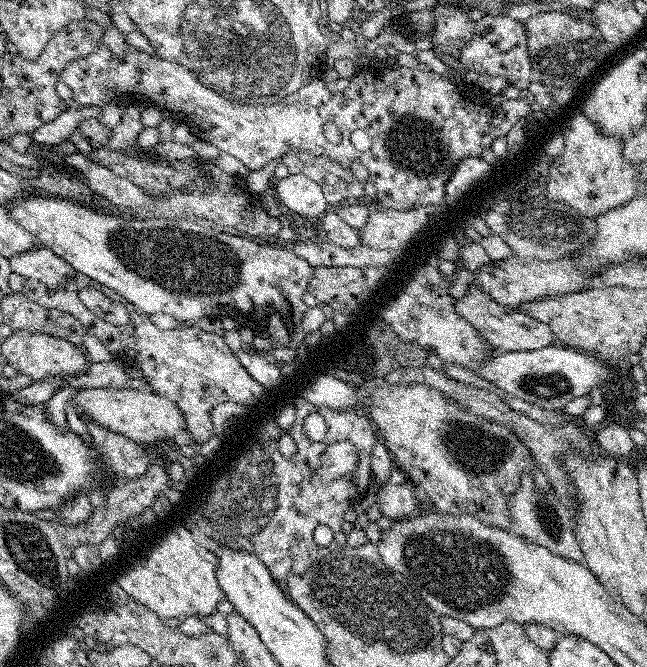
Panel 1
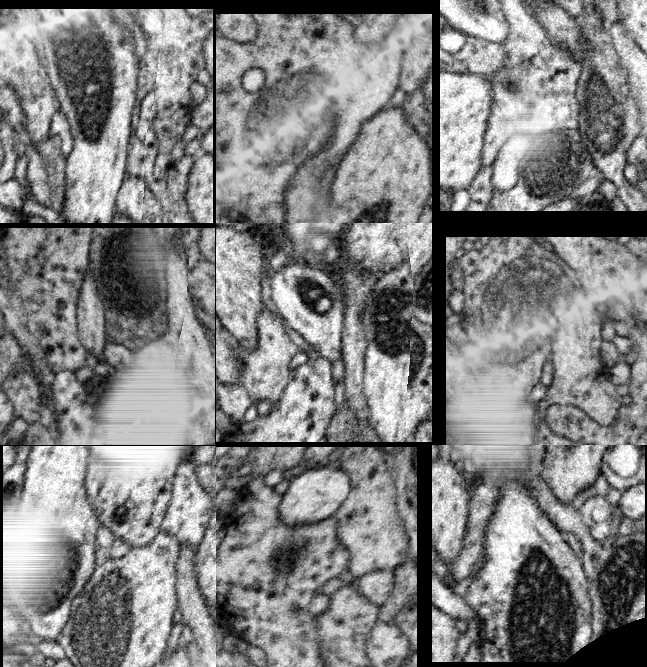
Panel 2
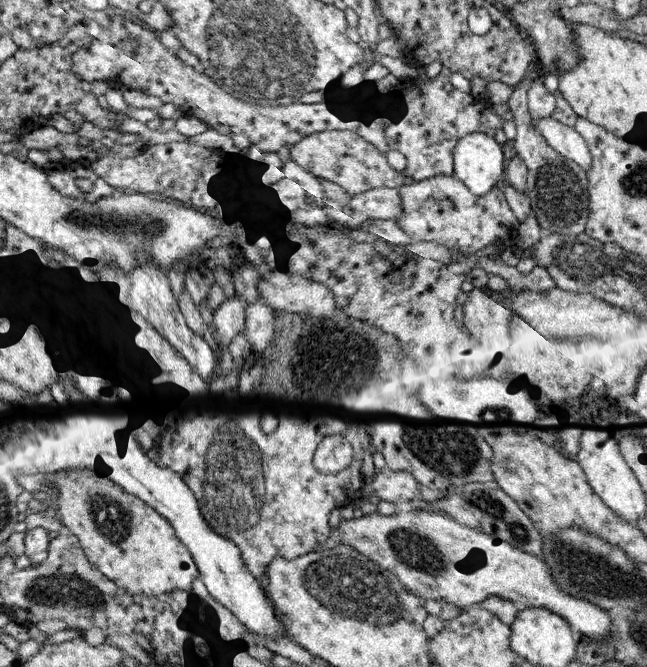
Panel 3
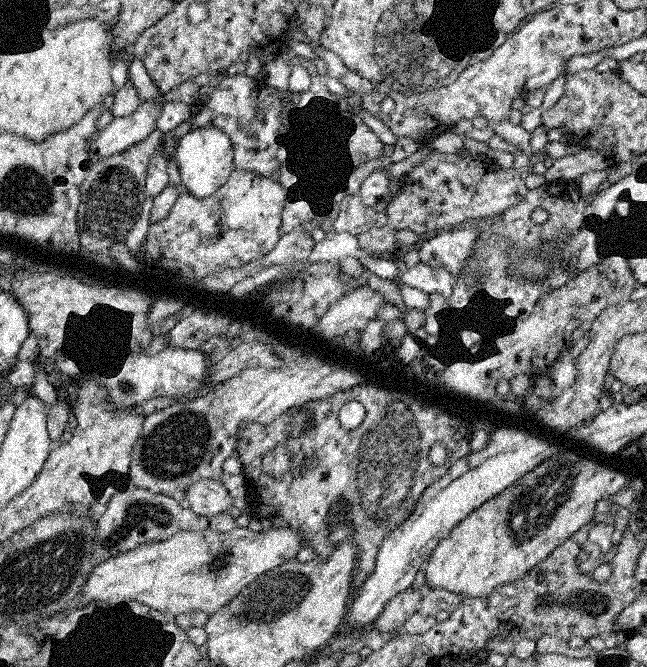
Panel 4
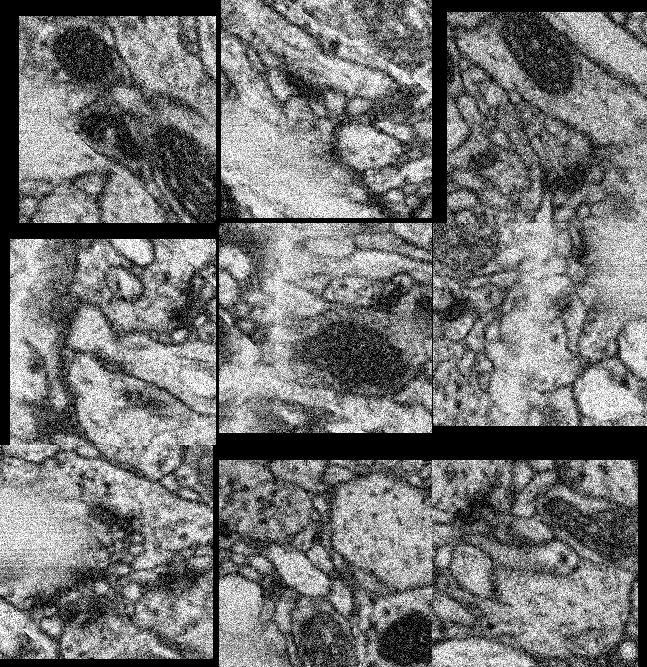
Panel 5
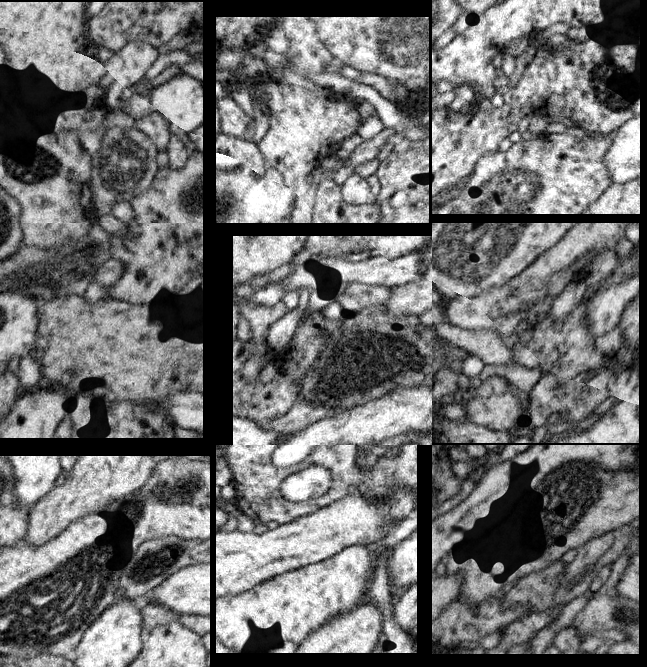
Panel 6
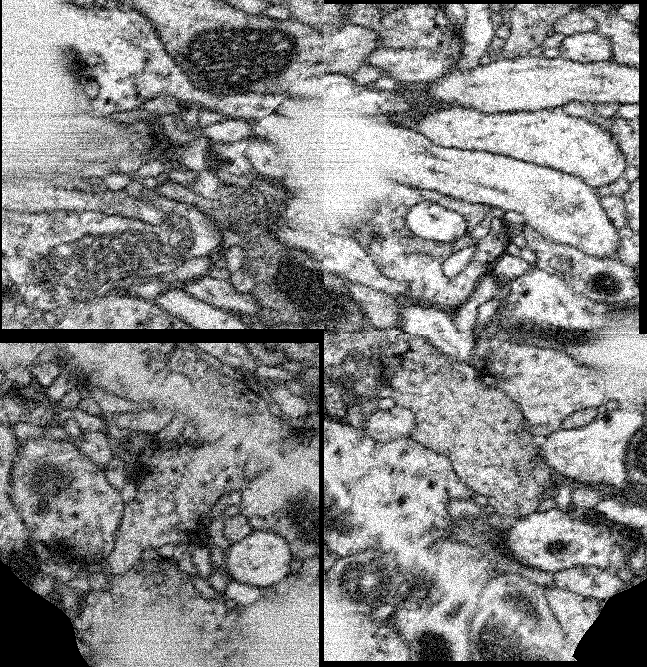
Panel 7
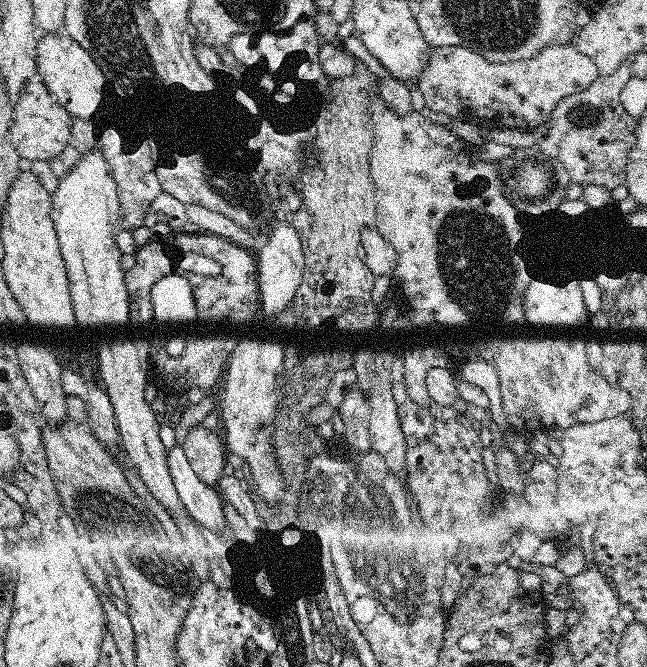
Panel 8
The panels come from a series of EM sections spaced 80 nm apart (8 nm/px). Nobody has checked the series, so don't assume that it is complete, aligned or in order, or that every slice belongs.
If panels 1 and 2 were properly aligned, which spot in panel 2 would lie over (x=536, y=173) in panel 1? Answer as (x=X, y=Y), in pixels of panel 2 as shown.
(x=559, y=138)

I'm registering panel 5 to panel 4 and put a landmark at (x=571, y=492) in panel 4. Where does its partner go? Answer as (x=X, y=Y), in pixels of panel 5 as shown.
(x=521, y=56)

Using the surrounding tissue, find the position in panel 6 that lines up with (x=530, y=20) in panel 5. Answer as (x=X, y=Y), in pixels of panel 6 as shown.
(x=556, y=486)

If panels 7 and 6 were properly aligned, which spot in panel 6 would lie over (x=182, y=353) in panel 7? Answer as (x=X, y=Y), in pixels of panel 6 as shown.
(x=376, y=218)

